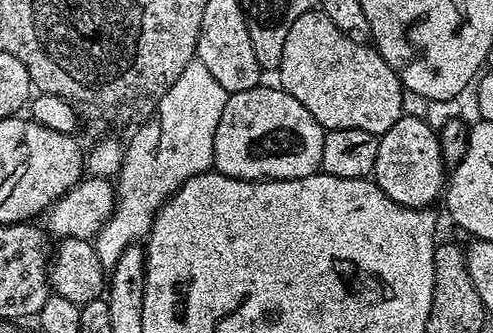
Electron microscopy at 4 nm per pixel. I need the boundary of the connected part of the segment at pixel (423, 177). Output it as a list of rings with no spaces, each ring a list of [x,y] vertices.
[[[401,117],[393,128],[378,135],[379,147],[373,173],[373,181],[385,192],[389,200],[398,206],[427,208],[435,197],[445,190],[445,155],[439,146],[436,127],[430,126],[427,118]]]

